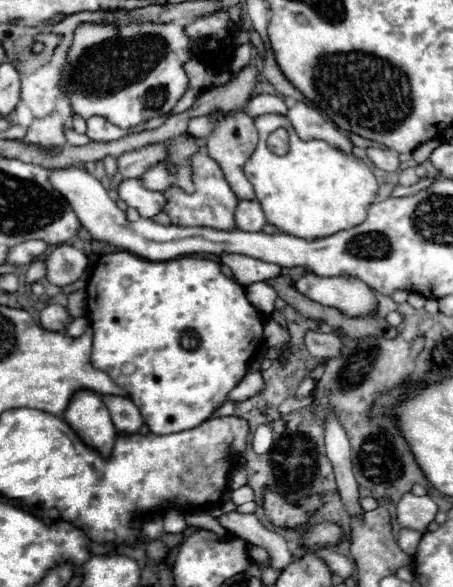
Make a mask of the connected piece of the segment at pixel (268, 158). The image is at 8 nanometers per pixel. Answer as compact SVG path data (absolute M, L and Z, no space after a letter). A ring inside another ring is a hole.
M257 116L255 126L259 130L259 144L245 164L245 176L253 184L269 224L279 232L303 240L317 240L365 222L367 208L375 202L379 184L373 172L359 158L339 152L323 140L301 140L285 116ZM281 126L289 132L291 140L291 148L285 156L277 156L265 146L267 136Z

